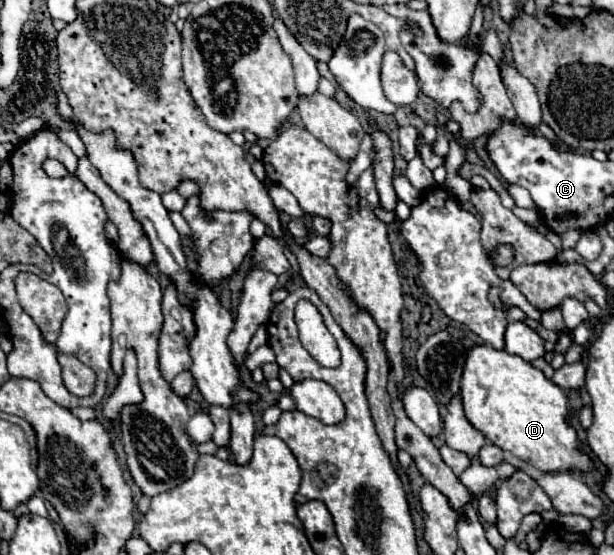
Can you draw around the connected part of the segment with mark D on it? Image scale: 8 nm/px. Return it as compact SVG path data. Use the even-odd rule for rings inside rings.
M491 345L473 347L465 361L461 397L467 419L481 429L489 441L537 471L589 473L595 469L595 463L581 449L577 431L569 421L567 395L521 357L497 351Z

